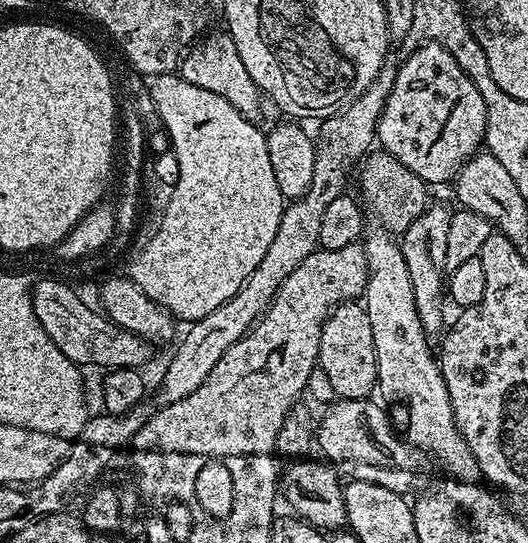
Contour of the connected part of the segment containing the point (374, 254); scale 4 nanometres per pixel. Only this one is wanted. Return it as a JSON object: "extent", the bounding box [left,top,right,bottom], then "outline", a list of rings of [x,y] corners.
{"extent":[364,227,479,477],"outline":[[[381,227],[367,232],[364,237],[366,262],[368,263],[368,279],[364,294],[364,308],[368,320],[372,323],[372,343],[378,360],[377,388],[395,389],[406,400],[406,433],[409,444],[419,451],[434,453],[434,457],[454,477],[479,476],[478,464],[452,415],[452,399],[448,399],[448,387],[444,383],[444,375],[439,358],[430,350],[431,338],[424,331],[420,323],[420,315],[416,315],[416,299],[412,295],[412,279],[408,276],[408,263],[404,263],[401,244],[396,240],[395,234],[387,233]]]}

